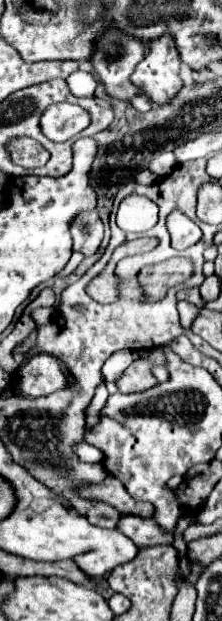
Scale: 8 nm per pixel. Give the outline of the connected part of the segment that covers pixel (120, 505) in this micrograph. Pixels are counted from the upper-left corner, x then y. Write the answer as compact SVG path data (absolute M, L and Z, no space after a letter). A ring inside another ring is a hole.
M107 475L107 479L101 485L83 485L81 495L89 499L101 499L105 503L111 503L119 513L127 515L141 515L141 517L151 517L153 515L153 505L147 501L135 501L127 489L121 485L121 481L113 475Z

